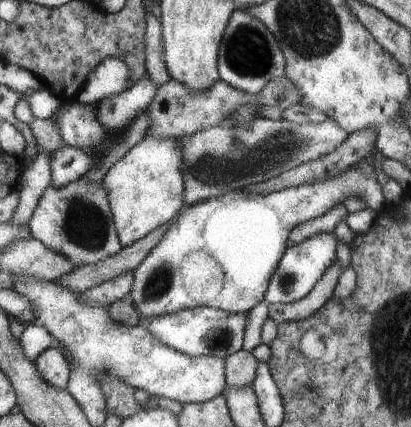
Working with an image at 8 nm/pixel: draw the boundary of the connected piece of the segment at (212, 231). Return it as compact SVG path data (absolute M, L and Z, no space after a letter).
M364 157L327 180L266 195L229 191L184 206L161 242L134 270L128 300L137 306L140 318L203 306L235 314L249 312L266 296L269 280L288 248L290 232L298 224L320 217L352 197L375 212L384 209L386 197L375 171Z

